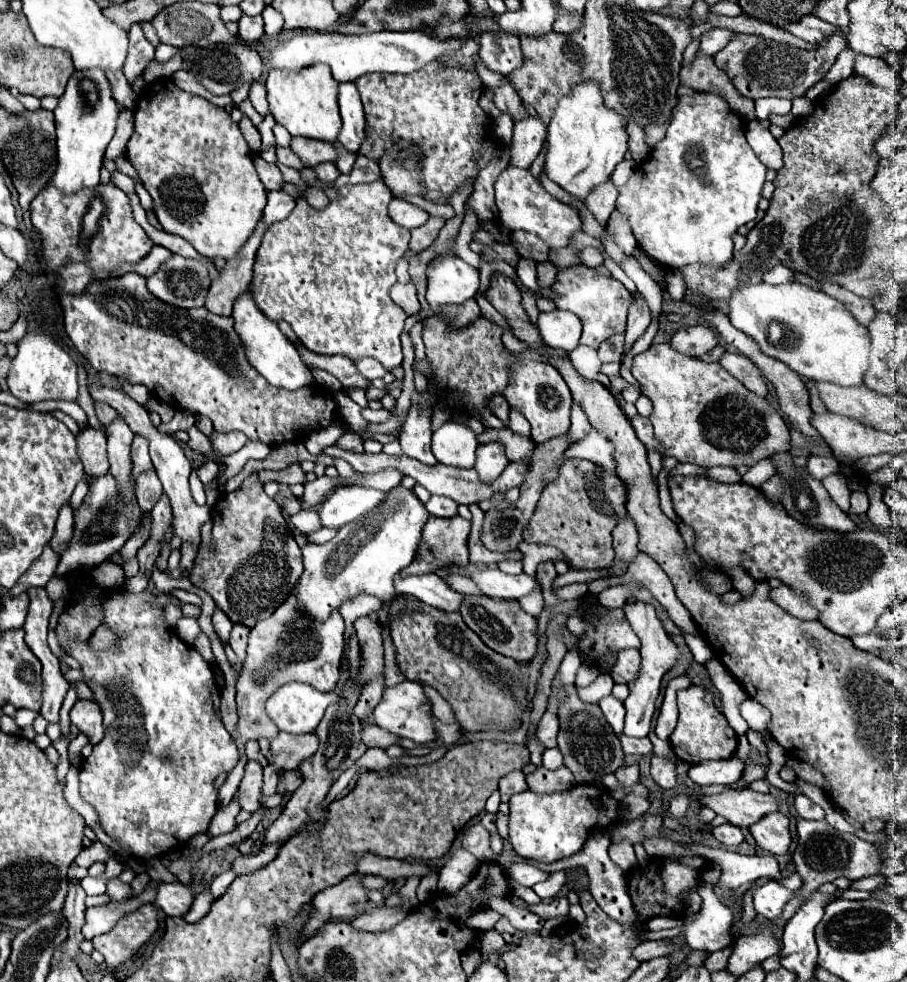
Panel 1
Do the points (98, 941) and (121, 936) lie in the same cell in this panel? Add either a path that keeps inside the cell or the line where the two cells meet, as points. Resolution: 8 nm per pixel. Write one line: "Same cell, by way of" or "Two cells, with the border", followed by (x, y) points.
Same cell, by way of (109, 940)

